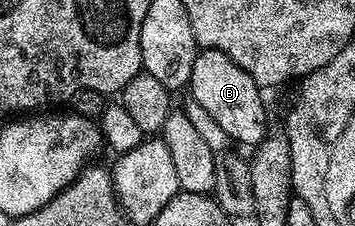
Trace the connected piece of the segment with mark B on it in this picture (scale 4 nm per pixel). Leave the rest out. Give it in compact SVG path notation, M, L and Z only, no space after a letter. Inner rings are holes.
M200 48L193 63L189 86L190 100L198 102L220 125L232 142L254 147L268 136L267 109L263 106L261 87L244 69L217 49ZM191 93L191 94L190 94Z

